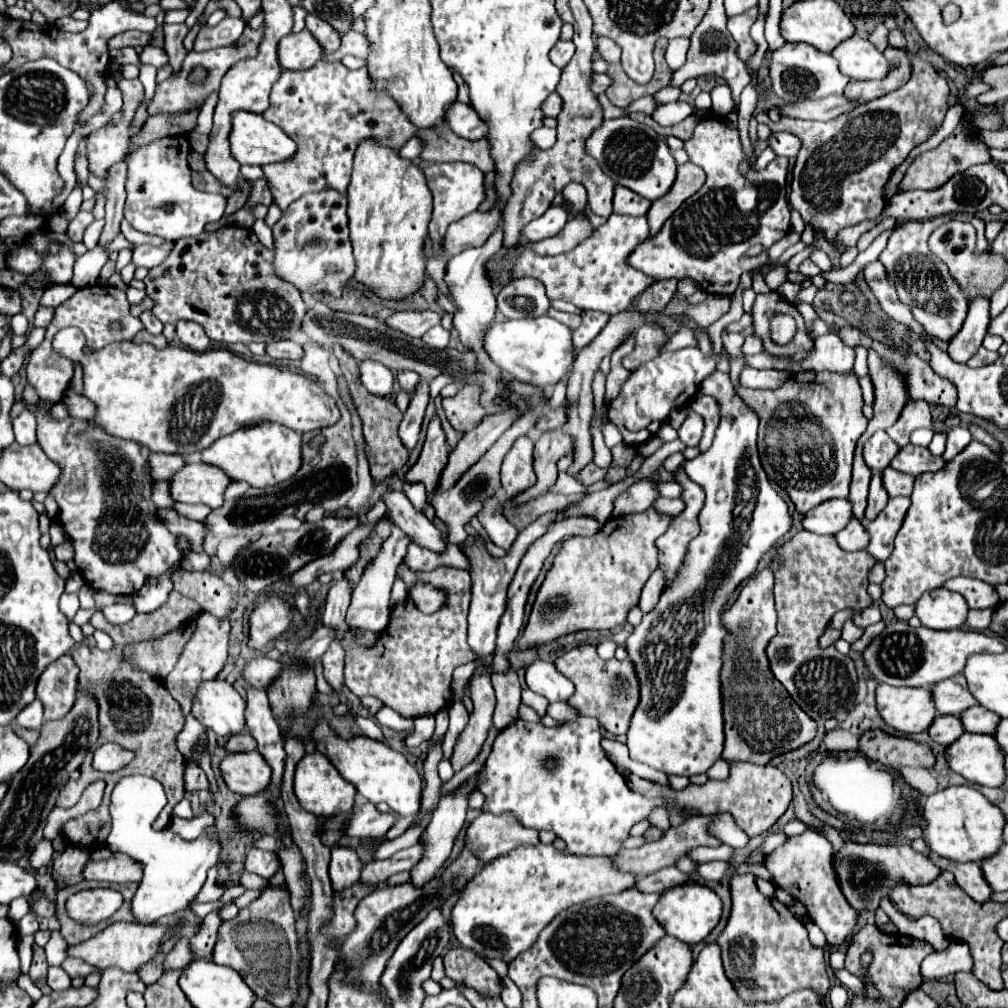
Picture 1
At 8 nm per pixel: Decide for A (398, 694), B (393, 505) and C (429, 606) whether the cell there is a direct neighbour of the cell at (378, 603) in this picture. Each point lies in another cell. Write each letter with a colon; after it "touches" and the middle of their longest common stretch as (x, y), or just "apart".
A: touches (387, 623)
B: touches (404, 532)
C: apart

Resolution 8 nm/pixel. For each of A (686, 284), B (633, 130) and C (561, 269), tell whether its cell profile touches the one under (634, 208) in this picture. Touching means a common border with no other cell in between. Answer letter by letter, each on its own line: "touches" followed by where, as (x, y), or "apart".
A: apart
B: touches (634, 192)
C: touches (628, 214)

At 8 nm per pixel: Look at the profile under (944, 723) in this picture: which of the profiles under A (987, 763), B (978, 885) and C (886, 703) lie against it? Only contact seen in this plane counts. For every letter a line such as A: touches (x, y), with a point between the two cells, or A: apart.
A: touches (955, 740)
B: apart
C: touches (931, 722)

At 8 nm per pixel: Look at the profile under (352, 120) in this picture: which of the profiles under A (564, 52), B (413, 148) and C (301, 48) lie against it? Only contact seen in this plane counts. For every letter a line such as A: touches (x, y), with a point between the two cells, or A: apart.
A: apart
B: touches (404, 143)
C: touches (302, 69)

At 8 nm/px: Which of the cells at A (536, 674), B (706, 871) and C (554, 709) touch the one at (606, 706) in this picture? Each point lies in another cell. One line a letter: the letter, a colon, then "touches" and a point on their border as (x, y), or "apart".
A: touches (566, 678)
B: apart
C: touches (571, 708)

